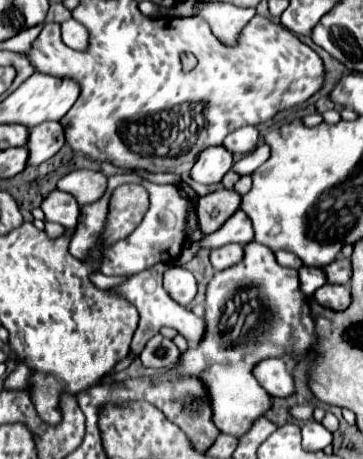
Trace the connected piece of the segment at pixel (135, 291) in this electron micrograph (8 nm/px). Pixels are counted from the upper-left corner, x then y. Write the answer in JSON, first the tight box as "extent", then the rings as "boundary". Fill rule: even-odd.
{"extent":[109,265,205,357],"boundary":[[[155,265],[155,267],[147,269],[147,271],[141,271],[139,275],[129,277],[125,283],[121,283],[121,285],[109,289],[109,291],[113,291],[113,293],[121,295],[123,299],[127,299],[129,303],[133,303],[133,305],[137,307],[139,315],[141,315],[139,327],[137,327],[135,337],[133,337],[133,343],[131,343],[131,355],[133,355],[133,357],[137,357],[137,355],[141,353],[141,349],[145,347],[147,339],[151,339],[153,335],[157,335],[161,327],[173,327],[173,329],[177,329],[177,331],[189,341],[189,345],[195,345],[195,343],[199,343],[199,339],[203,339],[203,331],[205,331],[203,319],[197,317],[197,315],[193,315],[189,309],[181,307],[179,303],[175,303],[175,301],[167,295],[167,291],[163,289],[163,283],[161,283],[161,281],[163,281],[165,269],[167,269],[167,265]]]}

